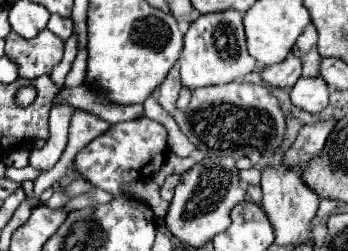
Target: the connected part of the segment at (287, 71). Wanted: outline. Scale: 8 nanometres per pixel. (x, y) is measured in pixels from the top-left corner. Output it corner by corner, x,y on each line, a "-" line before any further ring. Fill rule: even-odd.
291,52
283,62
277,62
277,64
271,64
271,66
263,68
261,78
267,86
291,88
301,78
301,58
297,58

